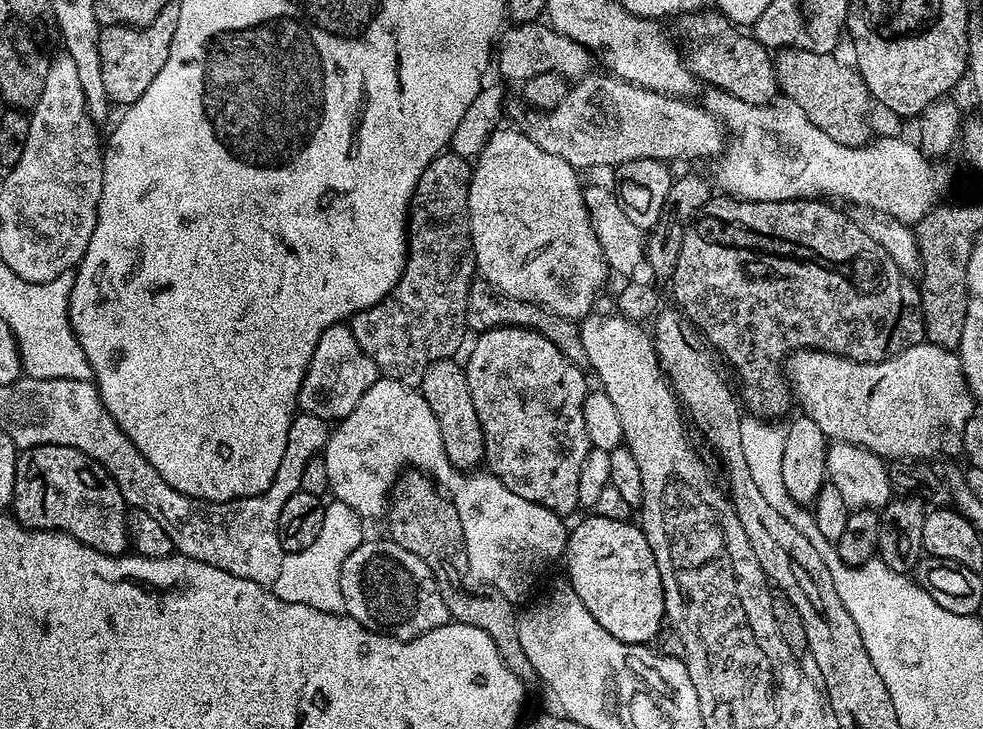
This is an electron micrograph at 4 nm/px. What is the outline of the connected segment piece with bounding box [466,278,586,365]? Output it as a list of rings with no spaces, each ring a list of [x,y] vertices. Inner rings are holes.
[[[483,278],[473,280],[470,286],[470,294],[466,298],[466,325],[478,333],[489,332],[495,328],[529,328],[542,334],[542,338],[550,338],[550,342],[554,342],[554,346],[558,346],[558,350],[562,350],[562,354],[566,354],[566,358],[570,358],[574,363],[583,365],[586,360],[577,321],[567,320],[565,316],[554,314],[534,302],[510,298]]]

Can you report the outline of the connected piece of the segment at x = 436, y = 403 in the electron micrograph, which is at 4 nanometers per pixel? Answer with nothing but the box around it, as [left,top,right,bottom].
[418,358,484,470]

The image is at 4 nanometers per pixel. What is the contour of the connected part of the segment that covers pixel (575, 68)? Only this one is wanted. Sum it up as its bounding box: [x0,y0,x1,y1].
[494,22,594,82]

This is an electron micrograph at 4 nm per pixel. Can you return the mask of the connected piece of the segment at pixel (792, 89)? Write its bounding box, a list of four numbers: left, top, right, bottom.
[774,48,870,144]

